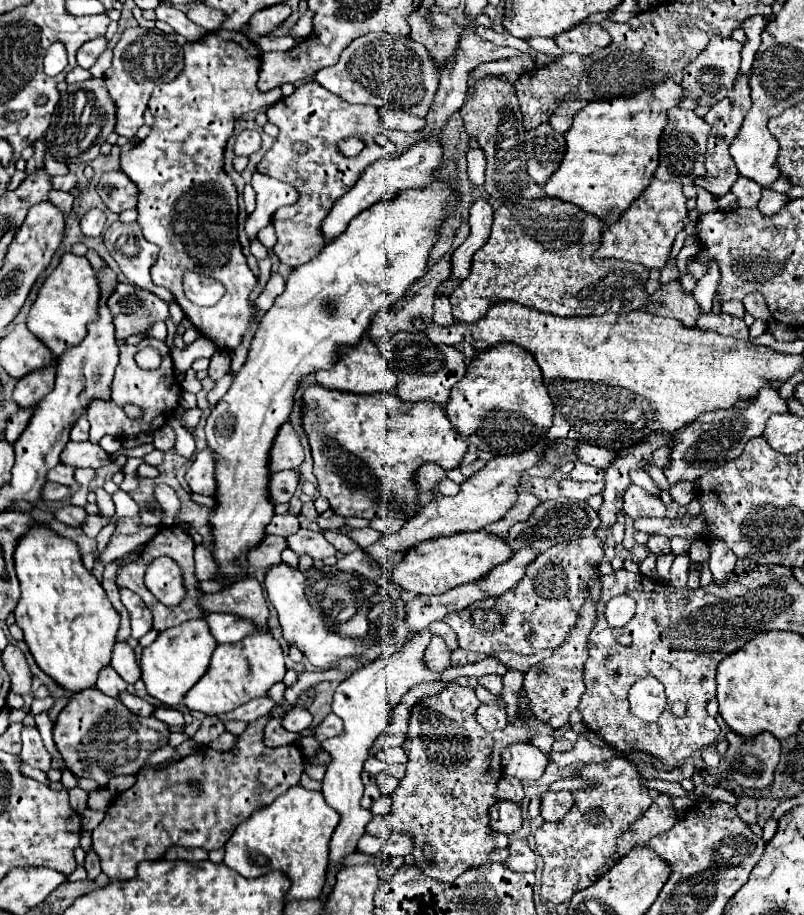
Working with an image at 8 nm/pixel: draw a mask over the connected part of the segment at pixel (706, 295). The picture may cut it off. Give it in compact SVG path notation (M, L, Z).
M714 260L708 262L707 276L703 276L703 280L697 282L697 288L693 292L693 298L697 300L699 308L703 314L711 312L713 308L713 294L715 294L715 288L717 288L717 282L719 282L719 266Z

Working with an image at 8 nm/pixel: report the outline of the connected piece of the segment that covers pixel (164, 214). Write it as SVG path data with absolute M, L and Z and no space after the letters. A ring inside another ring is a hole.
M217 30L203 36L197 42L187 42L185 50L185 66L183 72L169 84L155 86L149 98L149 110L155 116L151 132L145 140L141 140L135 148L121 154L121 170L137 184L139 188L139 226L143 236L161 248L155 266L151 268L151 280L157 286L165 286L175 296L175 302L183 308L185 316L193 322L193 326L207 338L211 338L221 350L235 350L241 344L245 330L249 328L253 316L259 316L259 310L249 304L249 292L255 288L257 278L249 270L247 260L241 252L241 244L237 240L237 190L233 180L223 170L223 152L229 136L233 134L235 118L249 110L263 110L273 106L283 98L281 90L259 92L259 60L261 50L247 40L241 32ZM191 268L203 274L217 278L225 288L225 296L211 308L201 308L193 304L183 294L183 272Z

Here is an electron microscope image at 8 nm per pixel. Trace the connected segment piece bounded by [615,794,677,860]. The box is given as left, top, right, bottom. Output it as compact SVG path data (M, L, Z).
M659 794L657 800L643 812L643 816L631 822L629 830L617 838L617 854L615 858L627 856L633 848L647 844L653 836L667 832L677 822L677 814L671 802L671 794Z

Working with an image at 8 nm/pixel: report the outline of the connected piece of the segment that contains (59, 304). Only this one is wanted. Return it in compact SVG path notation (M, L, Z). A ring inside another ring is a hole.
M67 252L61 256L59 266L47 276L43 286L39 288L37 300L33 302L25 324L53 352L53 356L59 356L67 348L77 346L79 340L83 340L83 336L87 334L87 324L99 318L97 298L99 282L95 280L95 272L89 260Z

